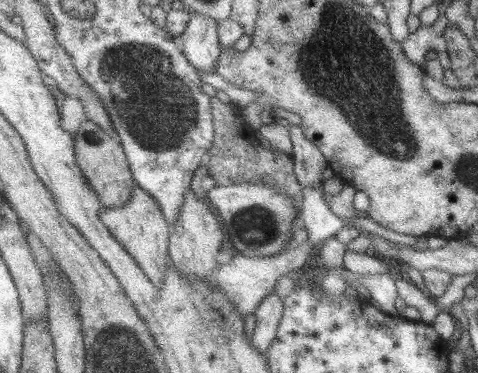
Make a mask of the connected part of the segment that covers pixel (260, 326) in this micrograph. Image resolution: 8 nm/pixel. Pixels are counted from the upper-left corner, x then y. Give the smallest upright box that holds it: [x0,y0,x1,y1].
[252,292,284,354]

